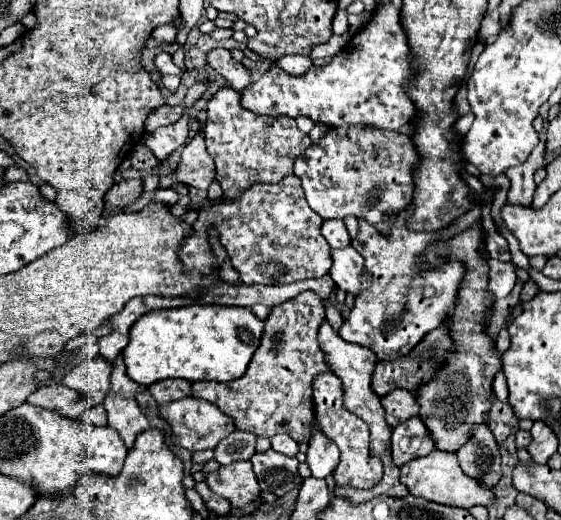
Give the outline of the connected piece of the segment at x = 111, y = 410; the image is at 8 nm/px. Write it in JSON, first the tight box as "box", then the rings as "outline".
{"box":[103,355,149,449],"outline":[[[119,355],[115,359],[113,373],[111,373],[111,393],[107,395],[103,405],[109,415],[109,427],[119,431],[127,449],[133,447],[137,433],[149,427],[147,417],[143,415],[139,403],[135,401],[135,397],[143,391],[145,391],[143,385],[127,377],[123,357]]]}

